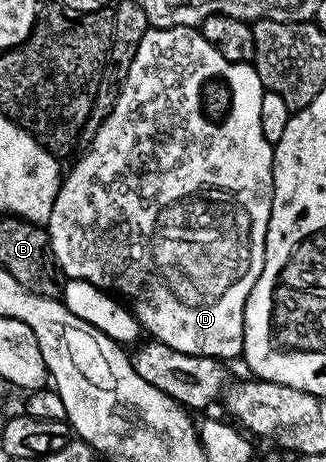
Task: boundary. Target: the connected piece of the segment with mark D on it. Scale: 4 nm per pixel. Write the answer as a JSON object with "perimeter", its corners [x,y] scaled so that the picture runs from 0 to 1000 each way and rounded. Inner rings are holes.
{"perimeter":[[[540,54],[521,63],[460,61],[439,76],[439,93],[426,97],[420,121],[402,136],[402,154],[390,171],[371,182],[371,197],[359,216],[331,238],[319,262],[310,264],[298,290],[270,312],[273,327],[236,351],[224,368],[196,377],[181,413],[169,422],[169,439],[156,448],[156,465],[144,481],[150,524],[163,537],[163,550],[190,593],[215,608],[264,608],[291,621],[344,630],[368,639],[405,669],[436,714],[466,736],[494,738],[512,751],[537,760],[567,762],[574,768],[660,773],[742,771],[745,725],[752,723],[752,667],[758,647],[770,639],[770,621],[782,621],[782,604],[794,604],[794,587],[807,587],[813,567],[813,528],[819,526],[819,483],[831,474],[831,448],[837,446],[837,325],[840,316],[801,299],[801,277],[791,271],[791,229],[807,221],[819,195],[801,184],[788,152],[764,136],[709,136],[699,132],[672,154],[690,158],[702,171],[702,193],[666,175],[666,184],[647,193],[641,206],[641,136],[684,136],[684,119],[635,93],[635,84],[617,80],[601,61],[577,54]],[[641,223],[647,245],[709,245],[690,271],[647,275],[641,288]],[[580,470],[604,470],[604,478],[629,478],[641,470],[641,500],[635,509],[635,535],[623,539],[623,500],[604,500],[604,522],[586,522],[592,530],[567,526],[555,513],[525,504],[518,496],[491,491],[494,478],[580,478]]]}

